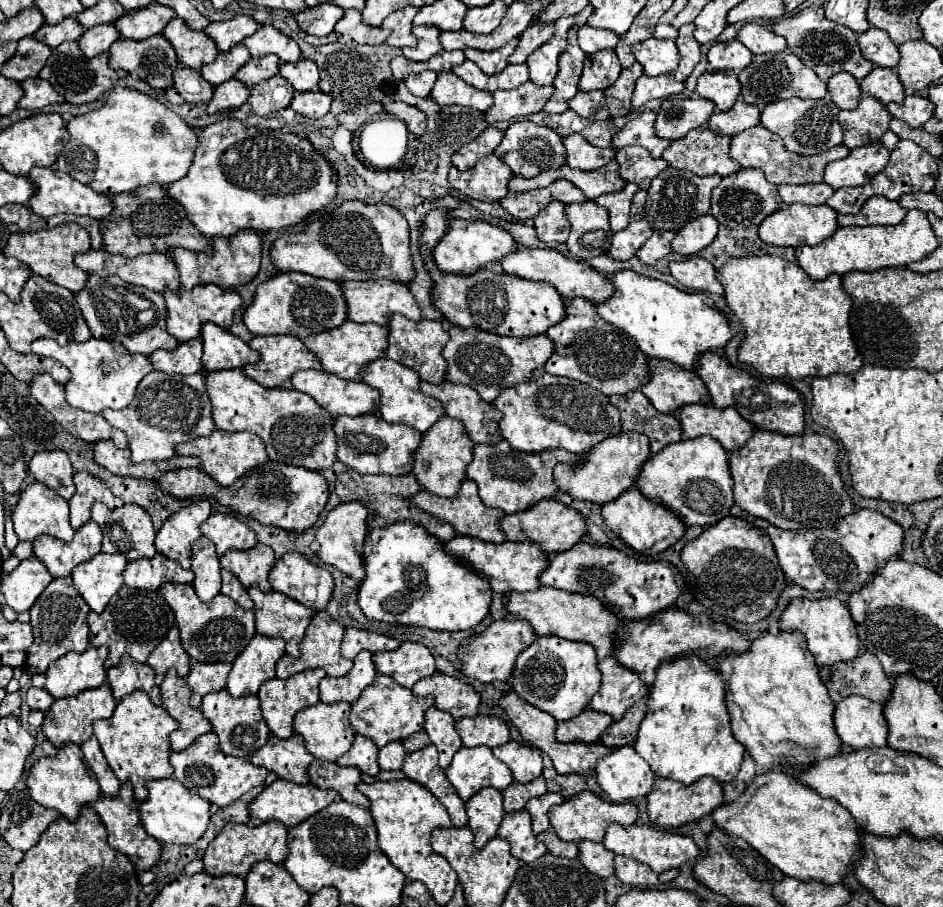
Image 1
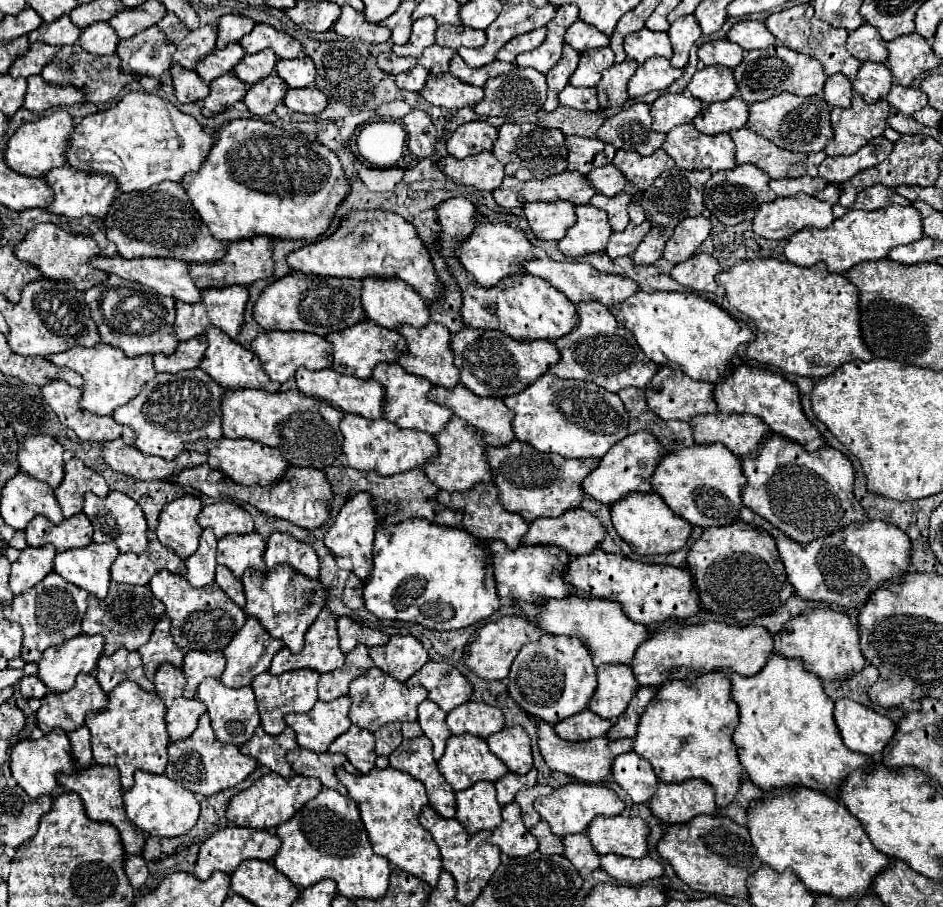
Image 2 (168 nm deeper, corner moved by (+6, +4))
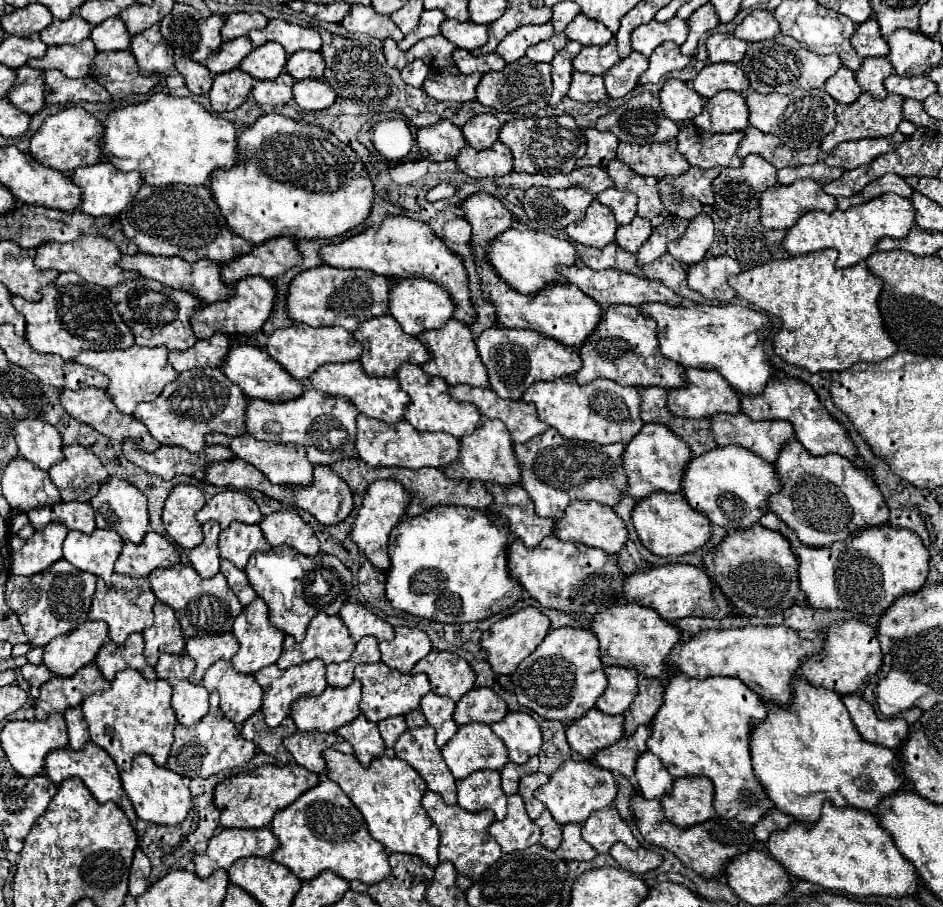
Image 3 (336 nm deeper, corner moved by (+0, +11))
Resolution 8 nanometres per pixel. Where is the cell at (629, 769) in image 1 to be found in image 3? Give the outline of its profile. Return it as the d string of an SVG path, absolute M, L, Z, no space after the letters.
M651 752L639 756L635 766L635 780L645 798L661 798L673 788L673 778L669 776L667 768Z

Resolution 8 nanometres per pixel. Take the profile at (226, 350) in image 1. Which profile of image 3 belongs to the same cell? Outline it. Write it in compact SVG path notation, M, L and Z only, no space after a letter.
M233 344L221 370L231 382L235 382L243 388L243 394L247 398L283 402L283 400L295 400L295 398L299 398L299 394L303 394L303 384L299 380L295 380L281 364L271 360L271 356L267 356L265 350L255 348L255 346Z

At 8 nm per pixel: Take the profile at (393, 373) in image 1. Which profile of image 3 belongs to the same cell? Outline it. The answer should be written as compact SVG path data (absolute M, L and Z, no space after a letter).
M403 364L397 372L397 380L401 384L401 388L409 394L411 402L405 410L405 420L417 428L417 430L425 430L425 432L447 432L455 438L463 438L467 434L473 434L479 424L481 424L481 412L475 404L471 402L457 402L449 396L449 386L439 380L433 378L429 374L423 372L421 366L411 366L411 364Z

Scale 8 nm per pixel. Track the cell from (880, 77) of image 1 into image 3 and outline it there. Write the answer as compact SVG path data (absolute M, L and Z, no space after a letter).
M865 58L861 68L855 72L855 78L863 92L869 92L871 96L883 100L887 96L883 80L891 74L893 74L893 66L887 58Z

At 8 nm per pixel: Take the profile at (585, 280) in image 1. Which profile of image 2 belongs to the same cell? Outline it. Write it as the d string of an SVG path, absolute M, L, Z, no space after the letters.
M529 259L525 263L525 271L529 275L541 277L545 281L549 281L555 289L559 289L561 293L565 293L569 297L569 301L579 303L579 301L603 301L605 307L611 307L613 303L621 303L627 297L631 297L639 285L635 285L631 279L625 277L617 277L617 275L605 275L593 267L589 267L589 263L571 263L571 261L553 261L553 259Z

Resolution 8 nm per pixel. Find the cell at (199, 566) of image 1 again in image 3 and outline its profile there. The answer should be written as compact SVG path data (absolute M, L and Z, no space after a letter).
M209 520L203 524L203 542L199 546L195 546L193 550L189 550L187 558L191 562L191 566L197 570L199 576L203 578L211 578L219 572L219 522Z

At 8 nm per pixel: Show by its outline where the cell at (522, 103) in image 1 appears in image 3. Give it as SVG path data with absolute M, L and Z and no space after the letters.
M527 56L507 64L499 72L483 74L483 80L477 86L477 100L483 106L495 108L499 112L513 112L519 116L537 114L541 108L547 106L551 96L551 64L531 62Z

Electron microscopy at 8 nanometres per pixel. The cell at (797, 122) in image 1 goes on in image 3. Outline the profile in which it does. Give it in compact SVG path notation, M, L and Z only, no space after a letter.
M795 90L787 96L781 94L757 94L749 92L745 98L745 104L749 108L749 124L761 132L775 134L787 144L789 148L795 150L805 150L805 148L817 148L821 140L835 128L835 100L823 90Z

